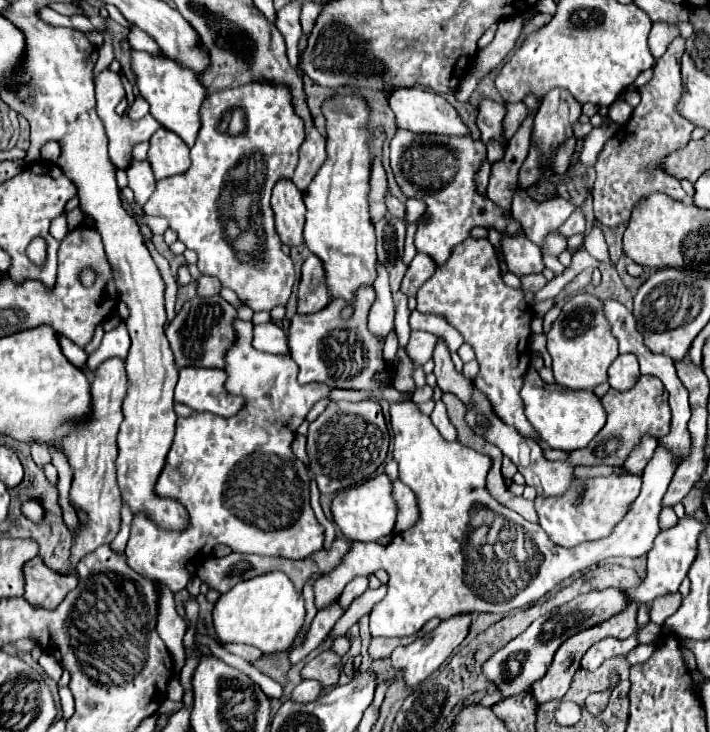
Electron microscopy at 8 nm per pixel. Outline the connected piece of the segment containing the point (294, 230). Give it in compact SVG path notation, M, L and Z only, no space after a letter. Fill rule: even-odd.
M278 180L272 190L272 210L282 242L288 246L300 246L304 242L302 228L306 222L306 208L302 202L302 192L292 180Z

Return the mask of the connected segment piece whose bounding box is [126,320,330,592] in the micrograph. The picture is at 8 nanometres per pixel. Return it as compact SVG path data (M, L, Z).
M236 320L234 322L234 330L238 334L238 340L236 344L228 350L226 354L226 372L228 372L228 378L225 382L226 390L228 393L236 396L244 396L246 398L246 406L232 418L220 418L220 416L214 416L214 414L192 414L190 418L178 418L176 420L176 436L174 436L174 442L172 442L172 448L166 456L166 464L164 464L164 470L160 472L158 476L158 482L154 486L154 490L162 496L168 496L168 498L174 498L176 502L180 502L186 510L188 510L188 526L184 528L184 532L170 532L170 530L162 530L158 528L146 512L138 512L132 520L132 532L130 532L130 540L128 540L128 546L126 546L126 560L130 564L130 568L134 572L138 572L140 576L150 576L152 580L158 580L162 584L166 584L172 592L178 592L182 588L186 588L186 584L190 582L190 578L196 574L196 568L200 566L200 562L204 558L208 558L208 554L212 554L212 548L216 544L226 544L230 546L234 552L240 552L240 554L258 554L258 556L282 556L282 558L290 558L290 560L302 560L304 556L310 556L318 550L322 550L322 544L324 544L324 526L318 522L318 518L314 516L314 510L310 508L310 476L308 476L308 470L306 466L292 454L290 450L290 444L296 436L296 428L300 426L300 422L304 422L308 410L320 400L320 398L326 398L330 388L326 388L326 384L318 384L318 382L312 382L312 384L298 384L298 366L294 364L294 360L290 356L276 356L276 354L264 354L264 352L258 352L252 348L252 324L250 322L242 322L242 320Z

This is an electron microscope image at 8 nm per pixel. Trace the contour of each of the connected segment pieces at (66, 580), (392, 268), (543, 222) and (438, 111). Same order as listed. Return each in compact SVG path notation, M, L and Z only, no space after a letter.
M36 556L24 564L24 580L26 580L26 600L30 604L38 604L46 610L54 610L64 596L76 588L76 576L62 576L50 570Z
M386 212L384 218L374 224L374 228L376 228L378 260L386 266L386 270L390 274L392 292L396 292L396 290L400 290L400 282L406 274L406 266L402 264L406 224L404 224L404 220L398 220L396 216L390 216L390 212Z
M516 190L512 202L514 218L522 224L526 238L538 246L542 246L544 238L559 229L574 210L576 206L560 196L548 202L536 202L524 190Z
M386 88L388 90L388 104L396 114L396 122L400 128L412 132L428 132L428 134L456 134L468 136L468 128L458 118L456 110L446 102L444 96L418 90L418 88Z

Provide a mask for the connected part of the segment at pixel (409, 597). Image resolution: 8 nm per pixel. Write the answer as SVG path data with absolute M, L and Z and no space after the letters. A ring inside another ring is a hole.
M410 400L390 404L390 426L394 432L394 460L400 466L400 480L406 482L420 504L420 520L408 528L406 532L400 532L392 538L392 542L384 548L376 548L374 542L362 544L352 542L350 552L342 558L342 564L334 568L334 572L322 576L314 584L316 594L316 608L324 608L336 596L340 594L340 586L350 582L354 578L354 572L366 572L366 570L378 570L384 568L390 576L388 580L388 594L374 606L370 612L370 634L374 638L378 636L412 636L418 632L428 620L440 618L448 620L456 614L478 614L478 612L510 612L512 608L522 608L526 604L536 602L544 594L548 594L554 586L558 586L562 580L570 578L572 574L590 568L592 564L598 564L604 558L610 556L626 556L626 558L640 558L646 556L652 548L652 542L656 534L660 532L658 516L662 510L662 496L666 494L666 488L674 476L674 470L678 466L676 456L666 450L658 442L654 456L646 464L642 472L642 490L638 500L634 500L630 512L614 526L614 532L606 540L596 540L590 544L578 544L578 548L558 548L546 532L540 528L540 524L532 524L524 520L518 512L498 504L490 492L486 490L486 474L490 470L490 458L478 454L476 450L456 442L446 442L436 426L432 424L430 416L424 416L418 406ZM480 548L490 548L492 560L480 560Z

